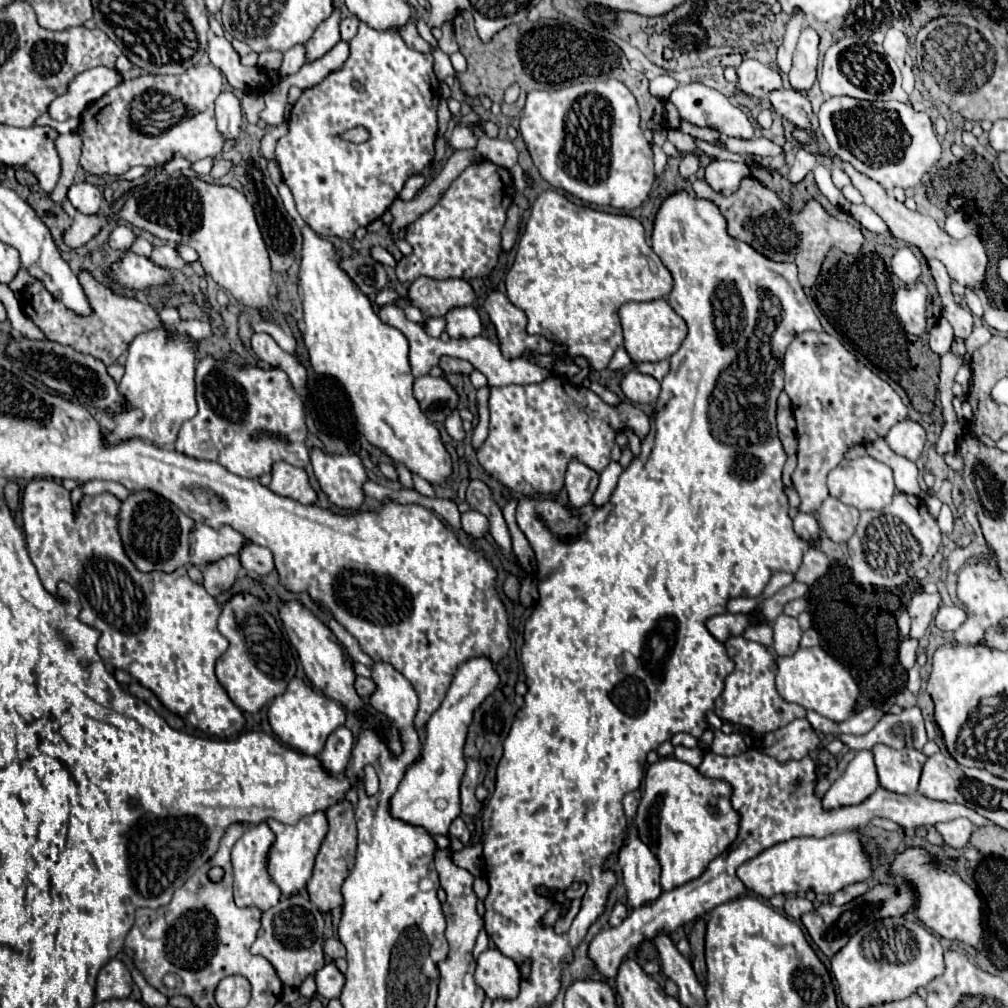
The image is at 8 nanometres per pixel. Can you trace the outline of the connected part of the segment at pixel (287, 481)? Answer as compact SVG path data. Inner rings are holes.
M276 462L272 466L272 480L268 486L274 494L292 498L300 504L314 504L316 492L308 482L308 474L302 468L290 466L286 462Z

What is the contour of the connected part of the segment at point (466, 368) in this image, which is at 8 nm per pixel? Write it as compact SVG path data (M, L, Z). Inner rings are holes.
M442 356L442 358L440 358L440 368L442 368L446 374L452 374L452 372L458 372L458 374L470 374L470 372L474 370L474 366L468 364L466 360L452 358L452 356Z

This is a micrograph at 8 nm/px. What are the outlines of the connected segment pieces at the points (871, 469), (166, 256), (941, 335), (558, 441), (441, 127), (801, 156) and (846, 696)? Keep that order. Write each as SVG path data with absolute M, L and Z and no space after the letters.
M856 458L856 460L842 460L830 474L828 474L828 490L834 498L840 502L854 506L858 510L880 510L886 508L892 502L894 496L894 480L892 480L892 470L870 458Z
M162 244L162 246L156 246L152 250L152 256L150 260L158 266L164 266L164 268L174 268L174 270L182 270L184 274L192 276L192 268L188 266L188 262L184 262L180 256L178 256L178 250L174 246L168 246L168 244Z
M944 318L930 330L930 336L928 336L928 344L930 344L932 352L936 352L938 356L944 356L946 352L950 352L952 340L954 340L952 326Z
M550 374L546 380L536 384L490 388L488 408L490 434L484 446L478 450L478 462L494 480L522 496L558 494L564 486L564 472L572 460L580 460L582 464L588 464L588 468L600 474L610 464L610 450L616 444L618 432L632 430L640 440L644 440L650 432L650 418L632 402L606 404L590 388L574 386L566 376L556 374Z
M440 100L440 106L438 106L438 136L444 136L450 118L452 118L452 114L450 114L450 110L448 110L446 100Z
M798 148L796 150L796 158L794 158L794 164L790 168L790 174L788 174L788 180L790 182L800 182L816 164L816 156L810 154L806 148Z
M800 648L792 656L776 656L776 664L776 688L786 702L800 704L804 710L814 710L834 722L842 722L852 714L860 694L858 684L852 674L822 648Z

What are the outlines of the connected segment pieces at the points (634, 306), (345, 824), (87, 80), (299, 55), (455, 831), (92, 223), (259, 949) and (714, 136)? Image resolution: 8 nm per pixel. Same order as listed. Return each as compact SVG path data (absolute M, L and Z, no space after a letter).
M666 300L628 302L620 308L620 322L624 330L624 348L632 362L660 362L670 358L682 344L688 328L684 320L670 308Z
M340 800L340 804L334 804L326 810L326 818L330 824L330 830L326 834L326 840L322 842L322 848L316 856L314 874L308 882L308 894L310 900L324 912L330 912L334 906L342 906L342 892L340 886L350 874L350 864L356 854L356 820L354 820L354 806L348 800Z
M104 66L90 68L88 72L74 76L66 92L52 100L52 104L48 106L48 116L58 122L64 122L68 118L80 118L80 114L92 100L98 100L120 82L122 76L116 70L108 70Z
M298 44L296 48L290 48L288 52L284 52L280 72L282 74L296 74L304 62L306 62L306 48L302 44Z
M458 816L456 820L452 820L452 824L450 824L450 836L452 836L452 838L458 838L462 844L468 844L470 832L468 832L462 816Z
M76 212L72 228L64 234L66 244L68 244L70 248L80 248L80 246L84 246L94 234L98 234L98 230L100 230L110 218L112 218L112 216L84 216L84 214Z
M282 896L276 906L272 906L262 914L262 926L252 946L252 954L264 956L272 964L284 986L298 988L306 976L314 976L326 964L322 952L324 944L322 932L324 932L322 912L308 898Z
M680 120L680 126L678 126L680 132L686 132L698 140L704 140L704 142L710 142L714 146L722 146L720 142L720 132L712 130L712 128L700 128L700 126L694 126L694 124L688 124L686 120Z

